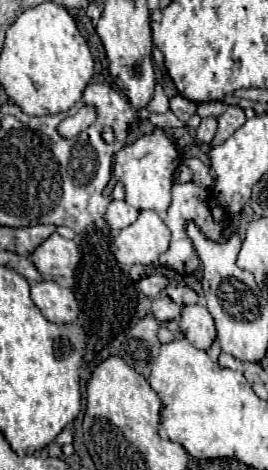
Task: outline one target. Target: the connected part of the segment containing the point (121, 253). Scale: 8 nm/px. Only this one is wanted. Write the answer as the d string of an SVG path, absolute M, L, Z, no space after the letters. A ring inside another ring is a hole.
M143 210L139 218L123 228L113 242L115 258L121 266L159 264L159 256L169 248L171 232L153 210Z

